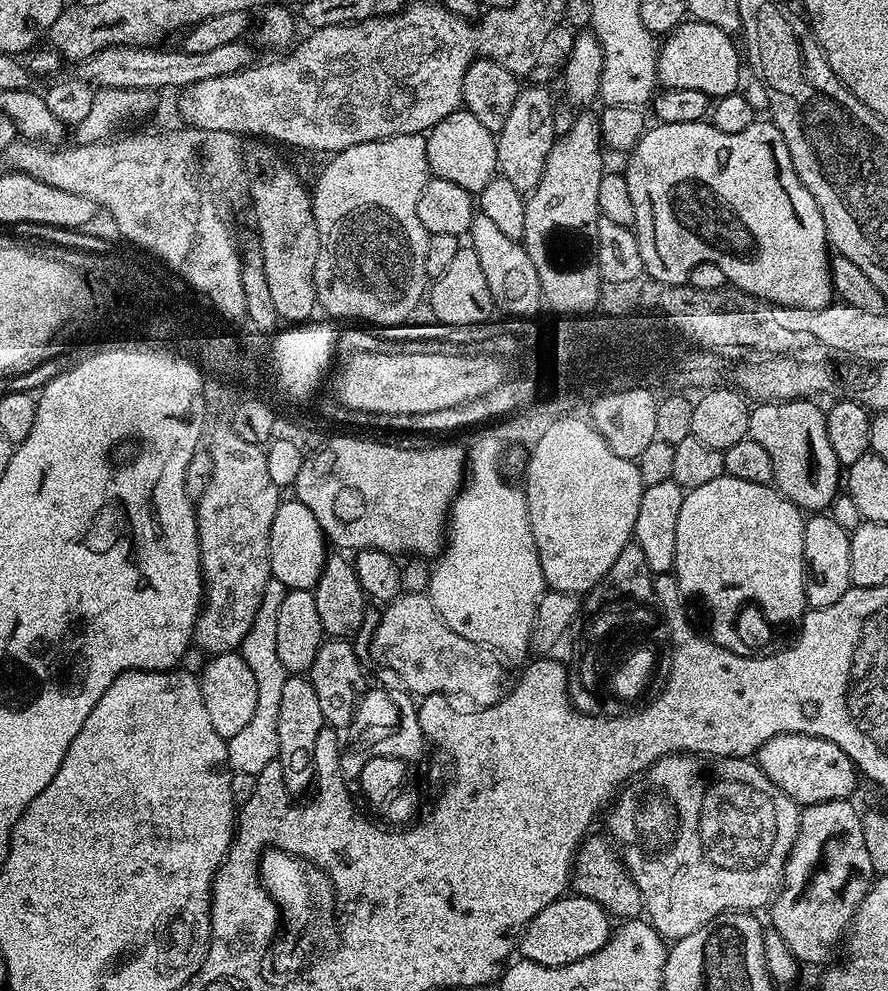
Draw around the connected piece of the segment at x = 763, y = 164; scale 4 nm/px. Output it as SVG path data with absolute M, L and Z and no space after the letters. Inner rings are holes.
M757 119L756 123L746 126L746 130L738 130L738 134L722 134L722 130L704 120L677 124L657 123L655 127L649 127L638 142L638 146L632 149L627 157L628 169L623 173L630 186L630 198L636 207L634 231L638 250L642 254L644 272L651 279L663 284L686 284L688 275L696 263L710 262L718 265L731 287L741 288L743 292L755 296L757 300L767 300L770 304L782 307L804 309L825 308L833 303L830 245L824 219L818 210L818 202L814 202L814 194L810 194L810 190L806 190L806 186L798 178L794 162L790 158L790 150L786 150L786 142L778 126L772 123L771 119Z

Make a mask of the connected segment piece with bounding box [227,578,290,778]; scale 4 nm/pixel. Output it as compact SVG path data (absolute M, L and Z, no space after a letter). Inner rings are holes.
M269 578L266 590L262 590L262 602L258 614L250 626L244 641L240 643L238 653L250 666L255 681L258 682L258 706L254 716L235 736L227 739L228 767L233 773L240 772L247 778L254 778L270 762L278 759L278 705L282 703L282 686L286 686L290 673L284 669L278 659L278 610L282 610L282 598L286 598L289 589L282 582Z

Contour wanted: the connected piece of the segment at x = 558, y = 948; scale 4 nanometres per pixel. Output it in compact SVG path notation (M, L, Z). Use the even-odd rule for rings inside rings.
M565 894L550 902L546 910L538 910L518 937L518 952L523 959L547 968L561 968L570 962L578 962L606 946L614 931L608 911L598 902L585 896Z

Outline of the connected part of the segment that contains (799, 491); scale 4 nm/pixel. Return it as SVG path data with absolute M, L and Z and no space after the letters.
M808 398L757 403L748 414L747 435L766 449L770 466L774 466L772 484L776 491L812 514L831 509L842 488L842 465L830 446L830 434L826 434L826 412L816 404Z

